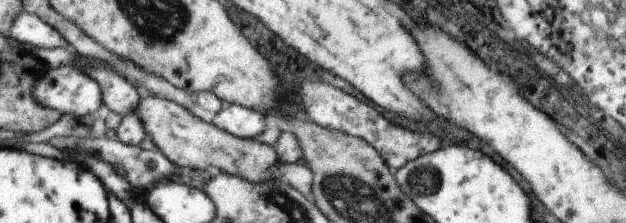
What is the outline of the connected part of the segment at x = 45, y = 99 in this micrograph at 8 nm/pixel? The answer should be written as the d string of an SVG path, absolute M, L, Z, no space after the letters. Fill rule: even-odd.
M62 66L47 72L43 76L42 82L36 86L34 96L44 106L56 108L56 110L60 110L64 115L74 114L76 116L84 116L104 111L100 82L94 80L88 72L84 72L80 67Z

